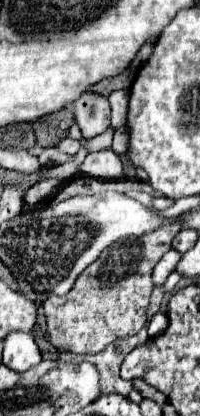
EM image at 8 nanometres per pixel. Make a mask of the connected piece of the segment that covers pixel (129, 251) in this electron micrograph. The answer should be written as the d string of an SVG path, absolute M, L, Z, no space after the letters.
M165 222L143 236L117 240L103 250L99 260L91 264L83 276L79 276L67 296L49 296L43 302L43 310L51 344L77 354L97 354L111 342L137 334L147 324L149 296L155 286L151 272L161 256L171 250L171 242L179 230L179 222Z

